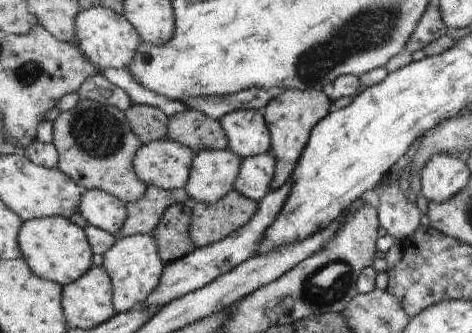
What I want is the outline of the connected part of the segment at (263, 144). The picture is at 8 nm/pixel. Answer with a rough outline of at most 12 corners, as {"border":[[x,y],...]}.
{"border":[[261,112],[220,118],[228,149],[241,158],[266,154],[271,138]]}

